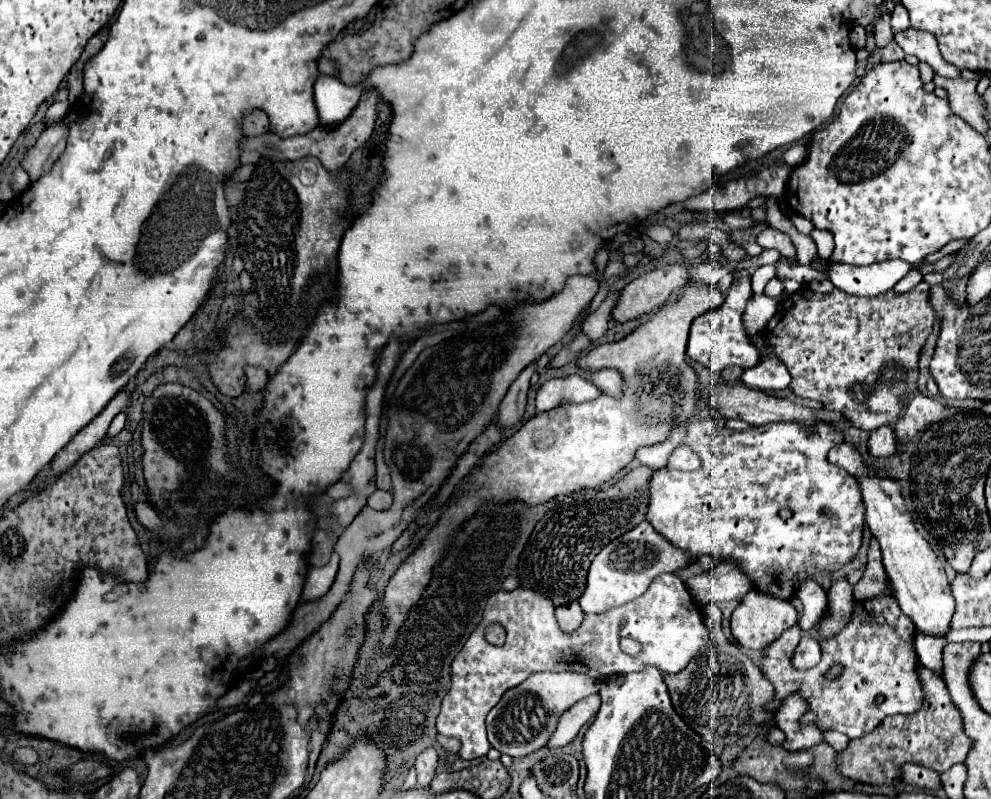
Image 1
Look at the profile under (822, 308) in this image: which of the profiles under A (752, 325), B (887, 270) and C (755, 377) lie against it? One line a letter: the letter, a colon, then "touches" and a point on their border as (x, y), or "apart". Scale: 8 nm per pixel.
A: touches (771, 317)
B: touches (862, 295)
C: touches (781, 361)

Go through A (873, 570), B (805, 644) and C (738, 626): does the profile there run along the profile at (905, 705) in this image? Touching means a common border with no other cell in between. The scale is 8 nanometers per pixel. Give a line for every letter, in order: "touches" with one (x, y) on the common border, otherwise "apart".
A: touches (873, 597)
B: touches (795, 648)
C: touches (779, 637)

